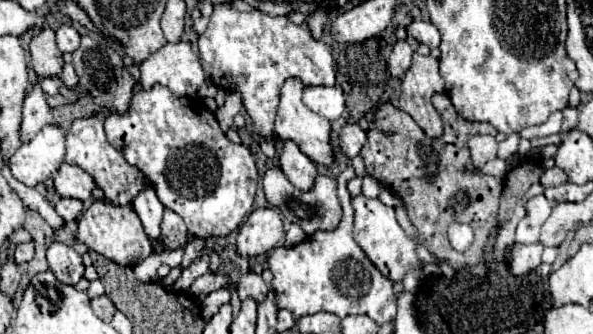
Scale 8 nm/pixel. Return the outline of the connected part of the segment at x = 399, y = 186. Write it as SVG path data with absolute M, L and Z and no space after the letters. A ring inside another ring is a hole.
M434 94L432 104L444 124L444 134L440 138L428 138L424 130L410 118L410 114L386 102L378 106L374 120L370 122L368 142L362 148L360 156L364 158L366 172L402 198L410 222L416 226L418 236L424 240L424 246L454 270L468 268L470 276L474 276L476 282L482 282L486 278L484 246L490 230L498 224L496 216L502 180L468 168L468 164L472 164L472 158L466 142L470 134L496 136L496 130L490 124L466 122L464 118L460 118L446 94ZM454 222L464 222L474 228L474 242L466 252L456 252L448 242L446 230Z

